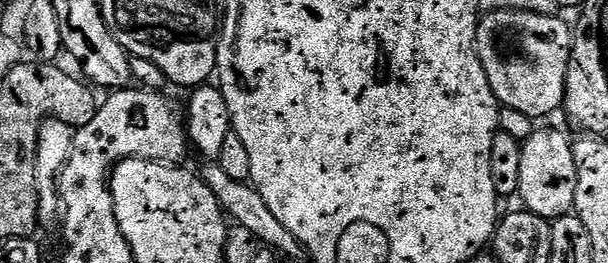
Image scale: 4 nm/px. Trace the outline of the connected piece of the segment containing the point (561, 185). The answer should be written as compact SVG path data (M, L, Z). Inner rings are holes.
M535 129L534 135L527 142L522 143L520 156L520 188L517 197L522 198L521 205L538 214L541 218L553 220L561 218L563 214L573 211L574 197L576 196L576 160L571 139L565 138L558 130Z

